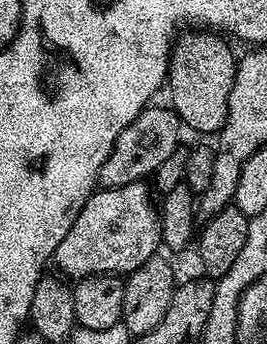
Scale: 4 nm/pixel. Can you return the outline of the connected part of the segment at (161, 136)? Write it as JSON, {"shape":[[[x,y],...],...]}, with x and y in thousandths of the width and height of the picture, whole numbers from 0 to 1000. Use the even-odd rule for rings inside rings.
{"shape":[[[566,305],[528,323],[438,401],[419,445],[378,483],[371,535],[386,547],[461,544],[558,517],[644,445],[670,436],[674,375],[682,378],[682,355],[648,314]]]}

